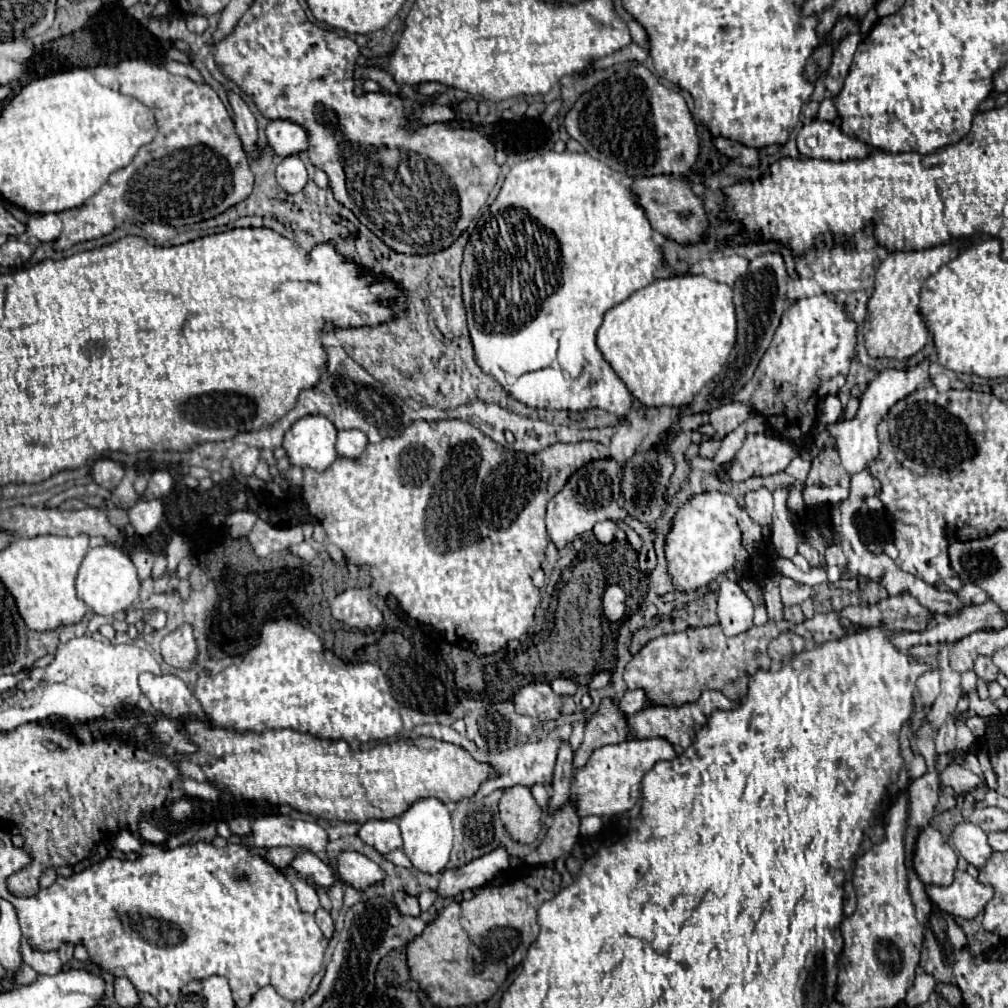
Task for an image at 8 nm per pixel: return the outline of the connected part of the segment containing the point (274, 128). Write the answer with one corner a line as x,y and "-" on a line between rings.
271,120
265,128
265,134
267,144
279,158
293,156
309,148
307,132
299,124
289,120

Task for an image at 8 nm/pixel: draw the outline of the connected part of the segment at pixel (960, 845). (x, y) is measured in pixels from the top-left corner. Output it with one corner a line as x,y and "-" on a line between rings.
971,822
955,824
953,832
951,832
951,838
953,838
953,844
959,850
959,854
969,864
973,864
975,868
981,868
993,852
991,846
987,844
987,834

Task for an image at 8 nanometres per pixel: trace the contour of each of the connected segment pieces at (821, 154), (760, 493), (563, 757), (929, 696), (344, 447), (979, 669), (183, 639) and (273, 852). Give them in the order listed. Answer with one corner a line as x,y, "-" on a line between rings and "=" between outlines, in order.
811,120
797,134
797,150
805,158
843,162
865,158
873,148
857,138
843,134
841,128
831,122
=
761,488
757,492
749,492
745,496
745,510
749,512
751,520
769,528
771,516
773,516
773,496
771,496
771,492
767,488
=
563,742
557,752
555,772
553,772
553,780
551,780
553,796
549,800
549,812
555,812
569,802
569,790
571,790
569,786
571,786
571,774
573,774
571,760
573,760
573,750
569,744
=
933,668
931,672
927,672
919,678
917,692
925,706
931,706
935,702
935,698
939,696
939,670
937,668
=
341,430
337,434
337,454
345,458
359,458
359,454
367,446
367,436
359,430
=
979,656
975,660
975,672
977,672
979,678
983,678
985,682
989,682
989,680
995,680
995,674
999,670
997,670
997,666
993,664
993,660
989,656
=
189,624
179,626
175,632
167,634
161,642
161,656
167,664
175,668
189,668
197,656
197,644
=
291,846
269,848
269,850
265,852
265,858
267,858
273,866
277,866
279,870
283,870
285,866
289,866
289,864
293,862
295,854
299,854
299,852
303,852
303,850
307,850
307,848
291,848

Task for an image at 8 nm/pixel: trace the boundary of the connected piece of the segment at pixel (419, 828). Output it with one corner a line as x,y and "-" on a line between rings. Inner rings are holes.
419,798
409,806
407,812
401,814
399,826
403,834
403,850
411,864
427,874
441,872
449,860
449,852
453,846
453,826
447,804
437,798

